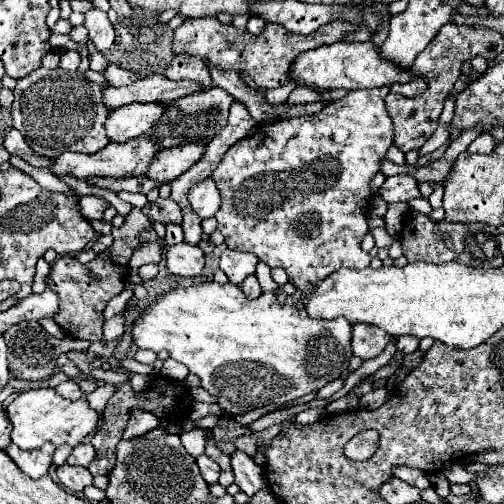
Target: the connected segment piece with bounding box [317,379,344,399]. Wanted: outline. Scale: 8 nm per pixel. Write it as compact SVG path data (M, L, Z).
M336 379L327 385L325 385L320 391L317 393L317 399L325 399L336 393L340 390L344 385L344 381L342 379Z

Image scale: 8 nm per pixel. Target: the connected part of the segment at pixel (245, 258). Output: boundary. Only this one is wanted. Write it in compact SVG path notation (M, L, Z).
M226 249L220 257L220 269L228 275L228 279L234 285L240 285L248 275L254 275L256 265L258 265L258 257L254 253Z

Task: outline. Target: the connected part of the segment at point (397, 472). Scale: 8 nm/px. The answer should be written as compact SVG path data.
M398 466L394 468L393 475L420 490L427 489L431 486L429 475L417 469Z

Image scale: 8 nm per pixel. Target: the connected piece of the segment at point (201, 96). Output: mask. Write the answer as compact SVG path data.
M210 87L210 89L198 91L198 93L180 97L176 101L170 101L170 103L166 103L162 117L156 121L156 125L152 125L148 135L152 137L152 141L156 141L158 149L180 147L180 145L188 145L188 143L208 145L208 141L212 141L212 137L228 125L228 109L230 109L232 101L234 101L234 97L220 87Z

